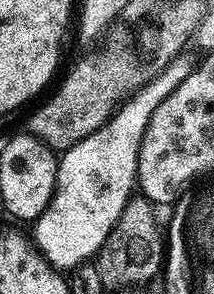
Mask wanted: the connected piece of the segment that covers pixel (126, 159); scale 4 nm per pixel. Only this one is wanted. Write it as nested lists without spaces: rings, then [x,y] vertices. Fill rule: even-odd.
[[[176,55],[161,72],[151,77],[146,83],[142,83],[137,91],[110,115],[102,128],[97,129],[87,138],[83,138],[75,146],[64,149],[63,155],[57,162],[57,185],[51,202],[40,218],[41,233],[35,236],[37,247],[54,268],[71,270],[79,263],[92,261],[101,251],[119,214],[123,214],[125,203],[134,195],[139,146],[147,130],[147,122],[151,122],[151,114],[155,114],[155,106],[159,106],[159,102],[163,102],[163,98],[167,98],[167,94],[171,94],[171,90],[175,90],[175,86],[179,86],[179,82],[183,82],[183,78],[187,78],[187,74],[191,74],[194,70],[195,60],[185,55]]]

